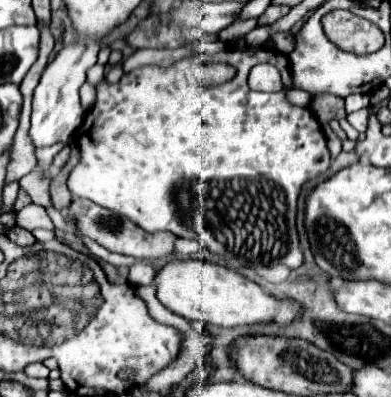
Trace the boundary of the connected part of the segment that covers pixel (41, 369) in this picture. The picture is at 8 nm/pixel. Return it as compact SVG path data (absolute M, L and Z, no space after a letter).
M35 362L35 364L25 366L23 374L25 376L33 376L33 378L47 378L49 376L49 368L45 364L41 364L41 362Z

